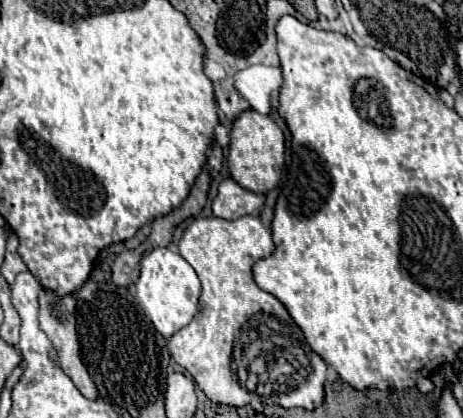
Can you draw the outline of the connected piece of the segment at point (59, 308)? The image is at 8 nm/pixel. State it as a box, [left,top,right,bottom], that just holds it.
[39,291,99,399]

